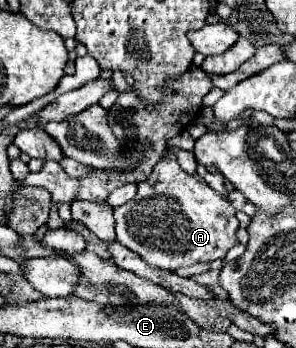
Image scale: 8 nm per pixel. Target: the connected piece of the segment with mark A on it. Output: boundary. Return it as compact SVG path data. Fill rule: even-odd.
M170 154L160 160L146 182L138 184L138 194L114 208L116 236L122 246L136 252L146 264L176 270L198 262L224 258L238 244L238 218L234 206L214 192L202 176L186 174Z

